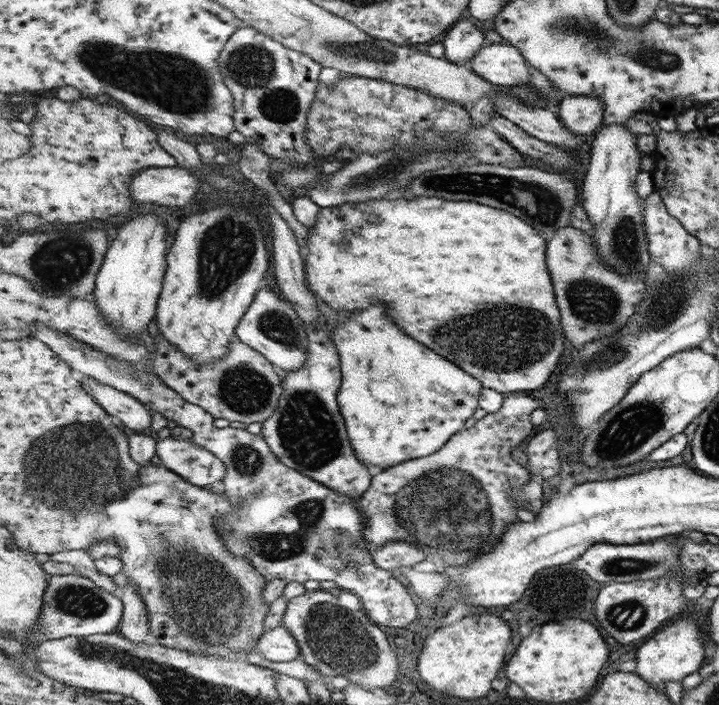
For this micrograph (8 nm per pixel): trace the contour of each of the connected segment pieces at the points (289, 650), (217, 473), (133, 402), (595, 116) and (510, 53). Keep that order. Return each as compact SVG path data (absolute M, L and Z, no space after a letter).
M283 626L264 632L264 636L256 642L256 651L270 662L290 662L300 656L296 640Z
M166 437L159 441L158 454L166 467L196 486L218 484L229 474L229 466L214 451L199 445L193 438Z
M88 377L84 387L90 388L97 401L113 416L118 416L133 432L146 430L152 426L154 411L139 398L115 386Z
M568 95L559 106L558 118L570 131L581 134L597 132L602 127L604 102L588 95Z
M491 43L481 46L471 56L472 71L488 83L504 88L516 88L530 84L530 66L515 46Z

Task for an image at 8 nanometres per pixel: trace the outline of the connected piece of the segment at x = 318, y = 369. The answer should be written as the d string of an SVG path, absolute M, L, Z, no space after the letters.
M305 325L309 350L304 366L284 372L287 390L281 394L273 416L263 422L261 435L288 468L324 483L340 494L362 496L369 488L373 471L356 455L341 413L337 394L341 388L340 358L325 328Z

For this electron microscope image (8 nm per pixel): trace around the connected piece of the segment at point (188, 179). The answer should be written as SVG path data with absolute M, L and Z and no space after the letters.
M182 166L150 167L134 175L131 191L138 202L186 206L200 192L200 180Z

